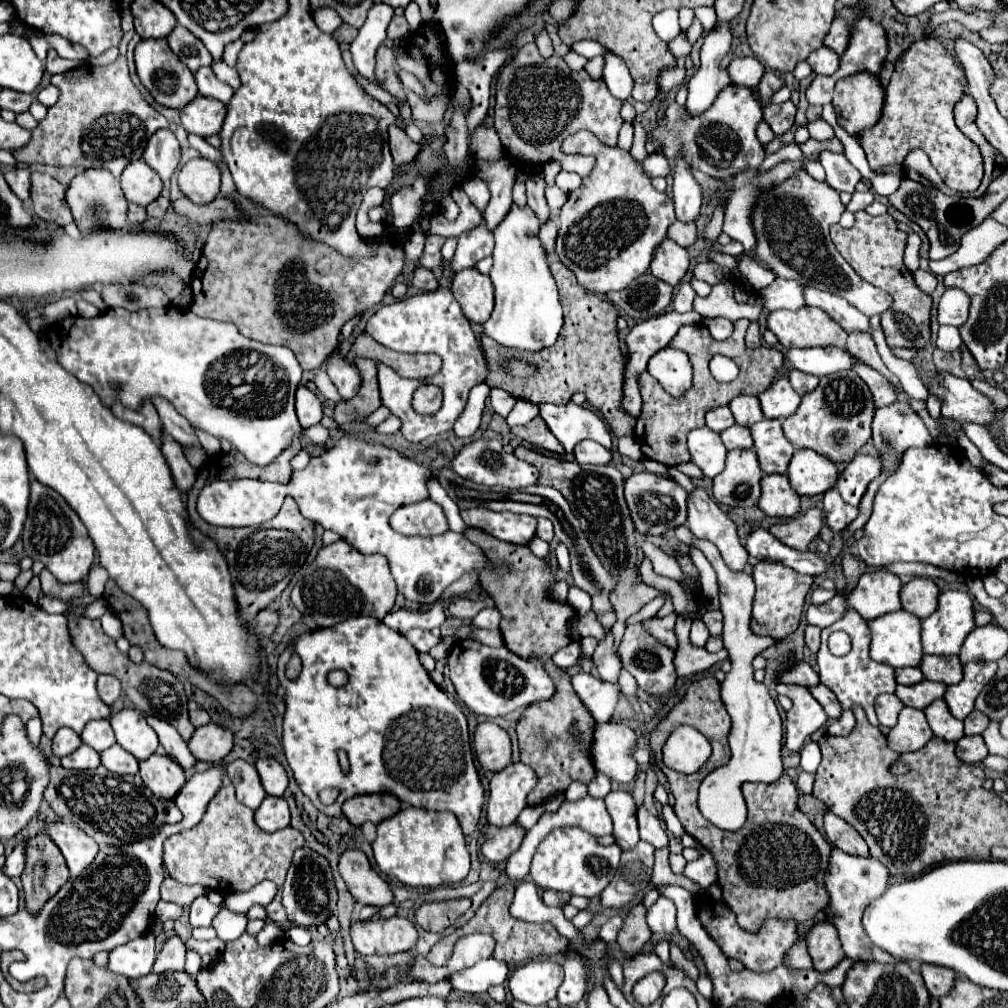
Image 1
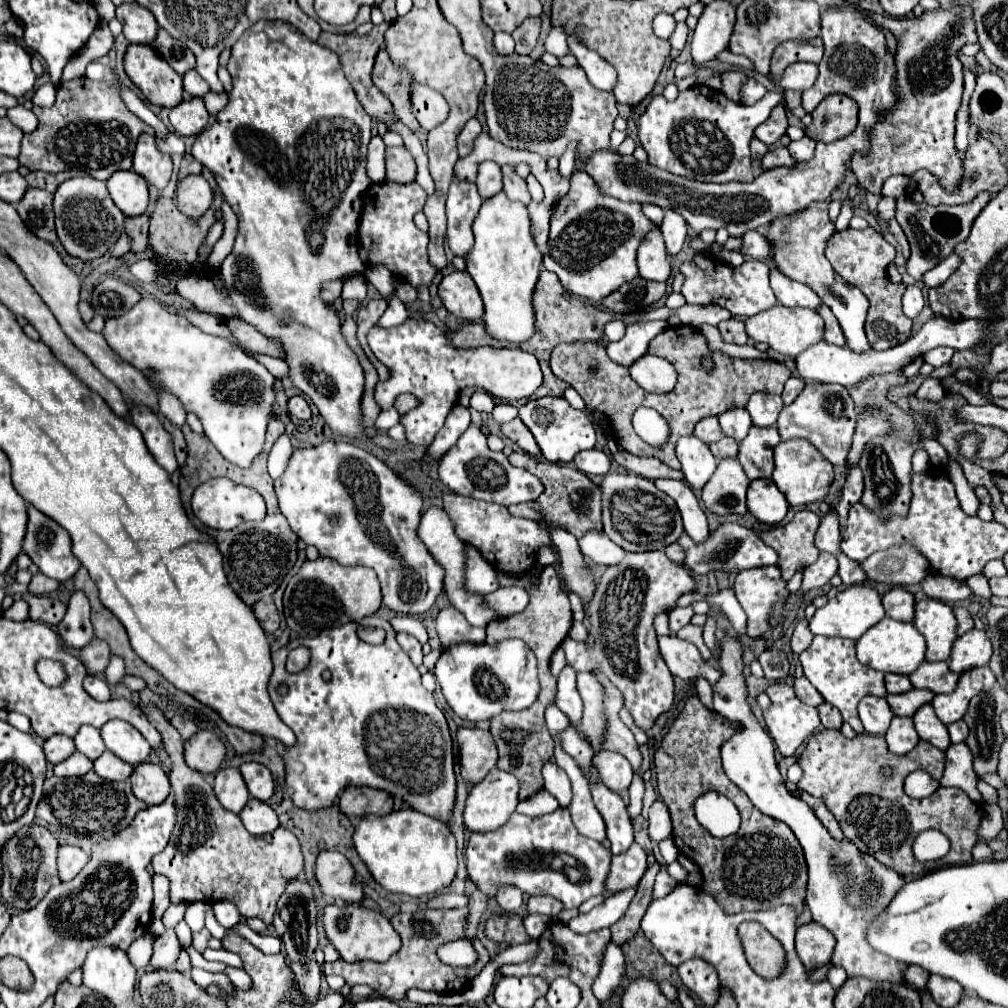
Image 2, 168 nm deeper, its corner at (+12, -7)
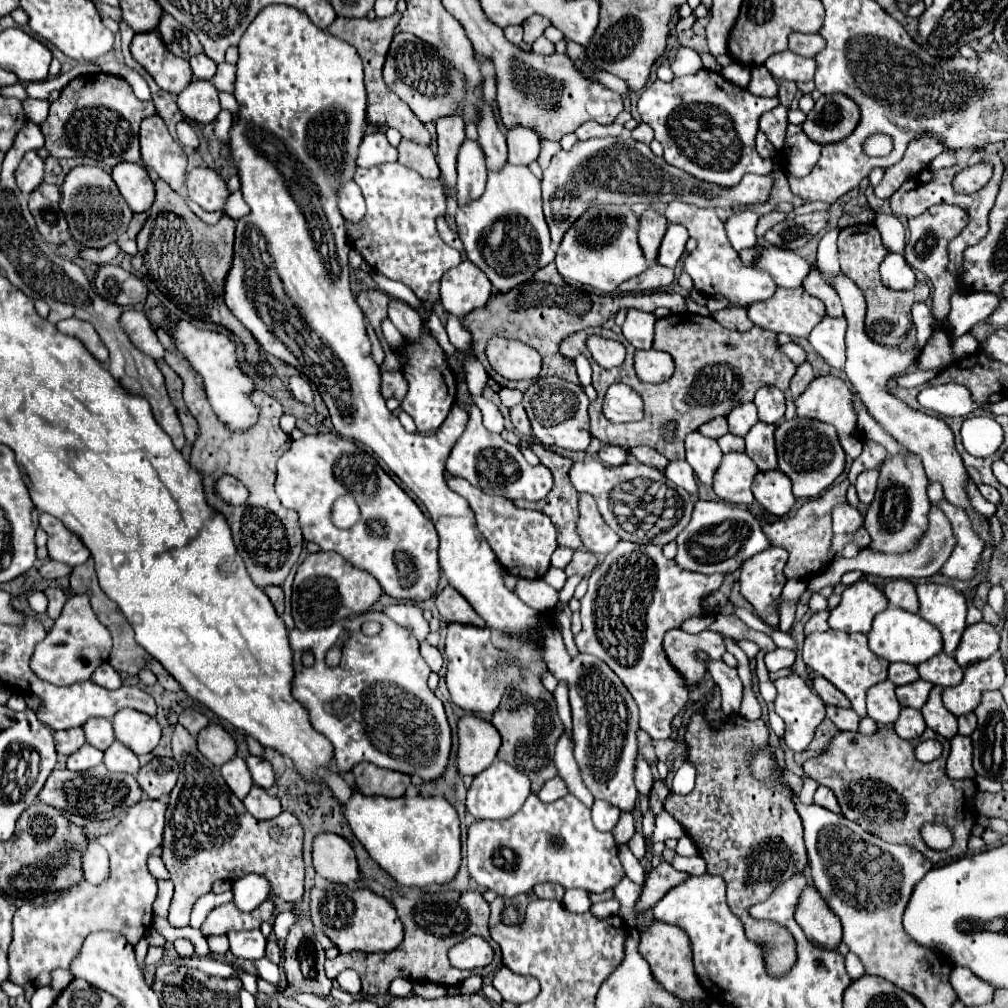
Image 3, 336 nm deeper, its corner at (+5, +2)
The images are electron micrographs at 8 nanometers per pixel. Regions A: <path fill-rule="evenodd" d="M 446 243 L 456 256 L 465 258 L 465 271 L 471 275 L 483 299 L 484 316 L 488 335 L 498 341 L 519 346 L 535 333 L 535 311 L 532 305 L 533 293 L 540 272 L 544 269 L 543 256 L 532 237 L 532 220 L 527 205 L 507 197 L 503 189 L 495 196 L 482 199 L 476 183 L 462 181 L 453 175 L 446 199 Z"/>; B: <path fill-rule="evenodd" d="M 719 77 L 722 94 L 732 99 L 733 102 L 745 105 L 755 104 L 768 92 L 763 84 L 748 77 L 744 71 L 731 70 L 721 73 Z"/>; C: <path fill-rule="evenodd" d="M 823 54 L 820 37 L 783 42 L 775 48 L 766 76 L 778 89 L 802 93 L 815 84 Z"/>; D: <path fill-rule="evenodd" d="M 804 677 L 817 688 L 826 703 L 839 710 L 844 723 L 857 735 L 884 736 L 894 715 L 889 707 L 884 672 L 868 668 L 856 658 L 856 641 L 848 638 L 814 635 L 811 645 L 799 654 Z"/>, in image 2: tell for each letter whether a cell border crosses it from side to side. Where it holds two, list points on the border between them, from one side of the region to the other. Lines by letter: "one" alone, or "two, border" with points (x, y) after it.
A: two, border (483, 199), (471, 225), (473, 242), (464, 257)
B: two, border (747, 76), (739, 88), (740, 102)
C: two, border (817, 65), (807, 61), (796, 61), (782, 74), (775, 76), (770, 70)
D: two, border (885, 697), (865, 695), (858, 702), (857, 714), (864, 732)

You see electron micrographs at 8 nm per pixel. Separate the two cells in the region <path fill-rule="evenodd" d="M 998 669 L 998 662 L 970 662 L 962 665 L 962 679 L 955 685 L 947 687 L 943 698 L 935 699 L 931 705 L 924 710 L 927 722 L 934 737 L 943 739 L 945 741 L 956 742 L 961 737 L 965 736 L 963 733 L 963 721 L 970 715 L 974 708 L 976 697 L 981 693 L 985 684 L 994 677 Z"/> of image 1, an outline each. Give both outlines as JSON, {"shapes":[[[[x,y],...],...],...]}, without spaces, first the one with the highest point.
{"shapes":[[[[970,662],[962,665],[962,679],[947,687],[943,700],[947,702],[951,716],[964,721],[974,708],[976,697],[985,684],[994,677],[998,662]]],[[[942,698],[935,699],[931,705],[925,708],[924,715],[926,715],[934,737],[945,741],[956,742],[965,736],[965,733],[963,733],[963,721],[954,719],[951,716],[947,702]]]]}

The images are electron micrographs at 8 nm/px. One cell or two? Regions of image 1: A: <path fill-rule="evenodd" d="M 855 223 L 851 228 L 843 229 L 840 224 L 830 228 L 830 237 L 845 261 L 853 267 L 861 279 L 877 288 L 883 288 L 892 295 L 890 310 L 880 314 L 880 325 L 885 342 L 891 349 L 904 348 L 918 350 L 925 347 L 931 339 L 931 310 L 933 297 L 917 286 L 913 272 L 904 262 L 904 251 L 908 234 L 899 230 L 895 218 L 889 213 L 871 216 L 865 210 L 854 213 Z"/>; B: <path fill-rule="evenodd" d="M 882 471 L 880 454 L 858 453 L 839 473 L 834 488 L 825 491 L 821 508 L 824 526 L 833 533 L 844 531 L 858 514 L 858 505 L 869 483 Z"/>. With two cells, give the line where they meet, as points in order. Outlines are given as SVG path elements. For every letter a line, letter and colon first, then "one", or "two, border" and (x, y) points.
A: one
B: two, border (834, 487), (845, 502), (857, 506)

